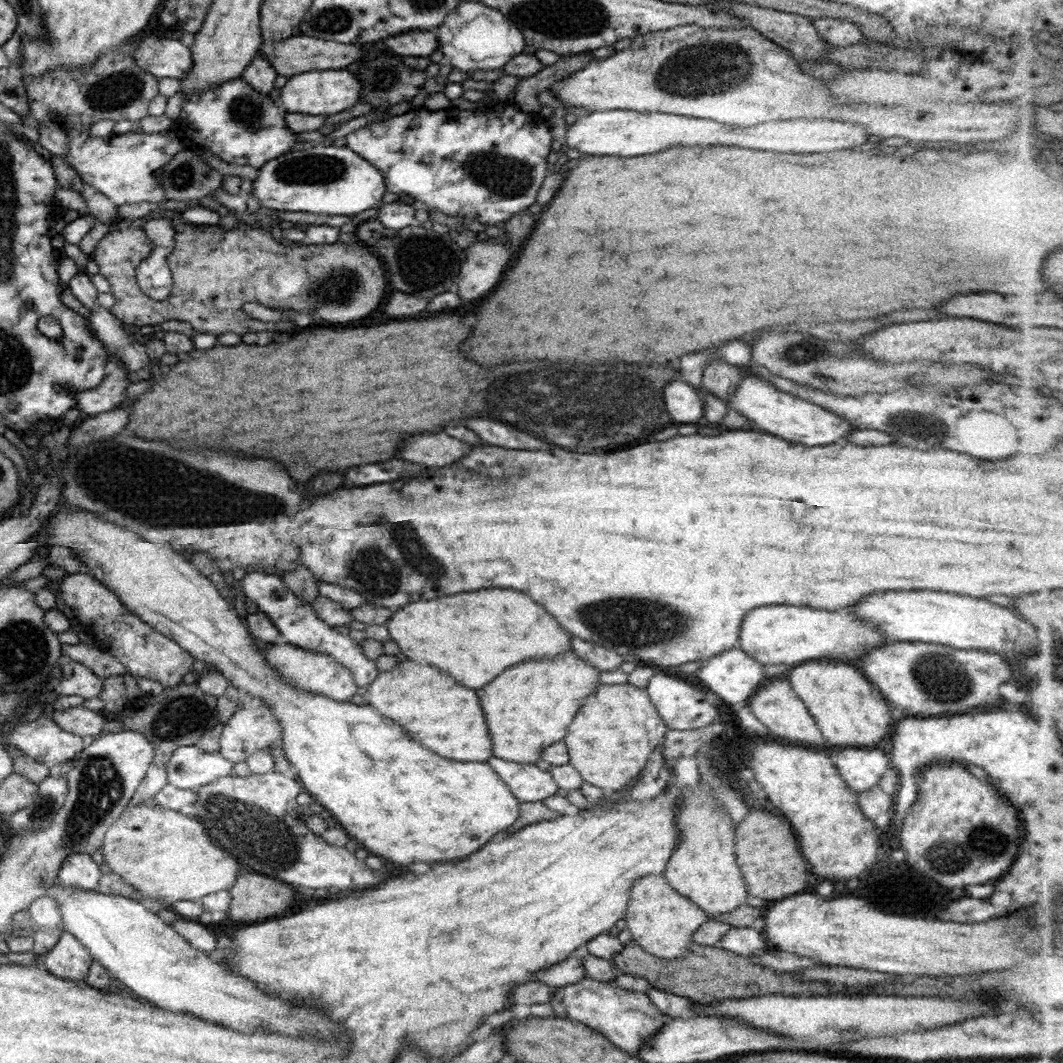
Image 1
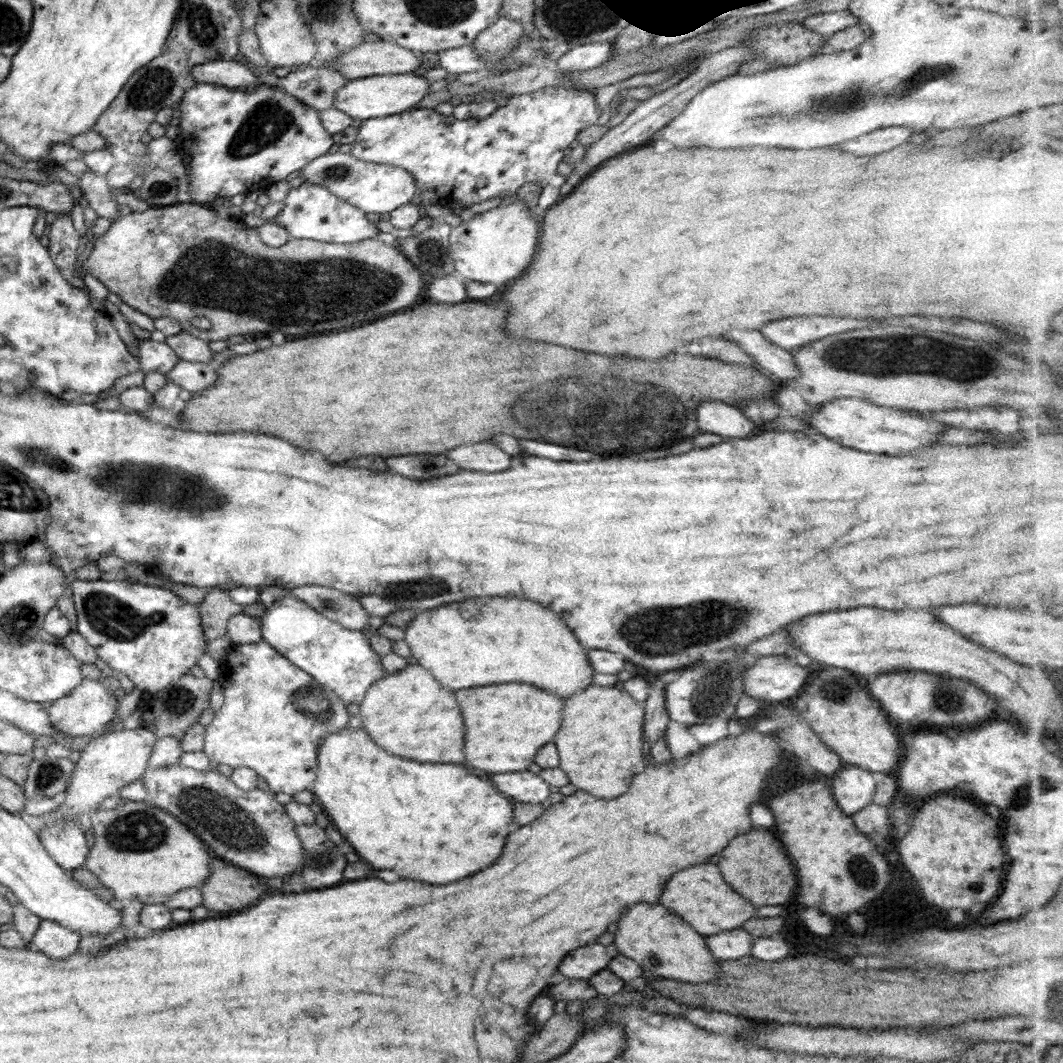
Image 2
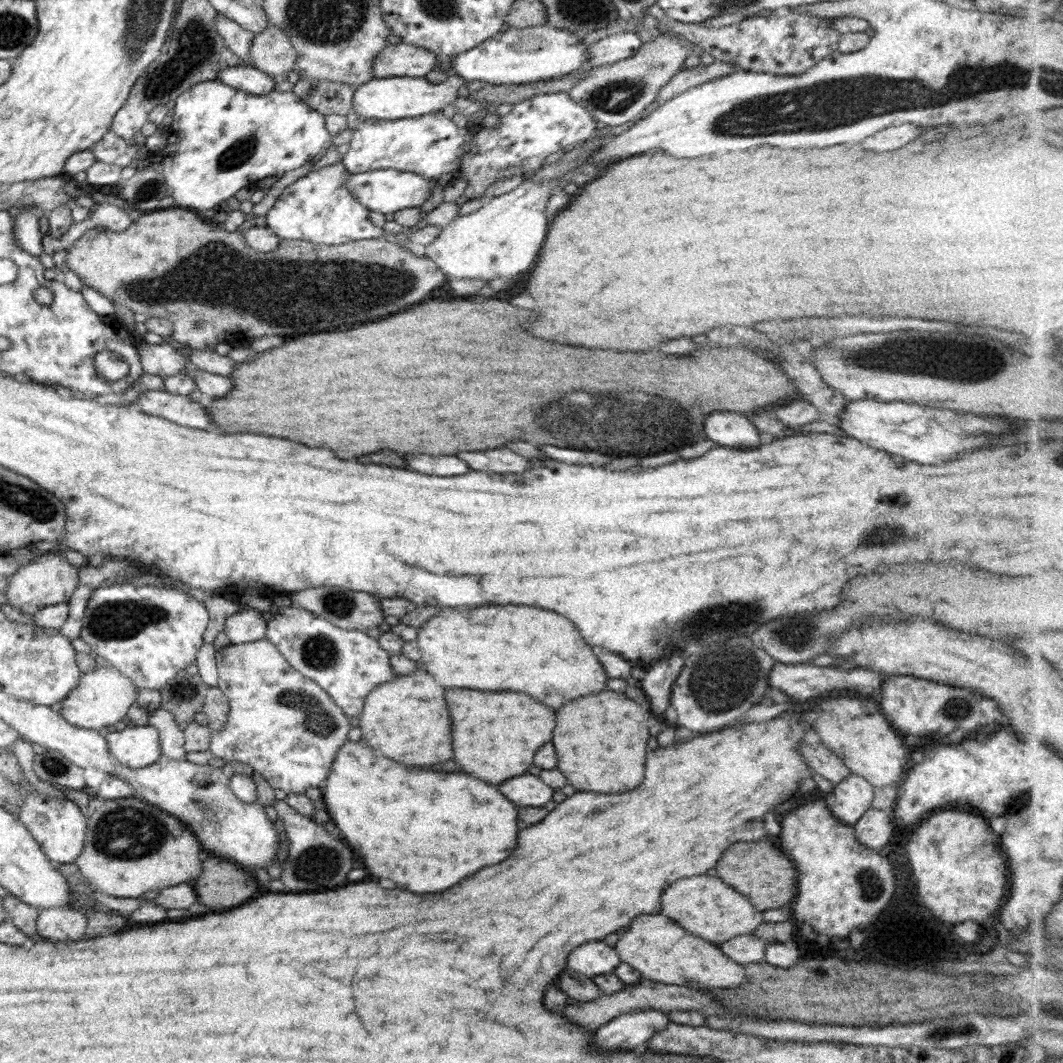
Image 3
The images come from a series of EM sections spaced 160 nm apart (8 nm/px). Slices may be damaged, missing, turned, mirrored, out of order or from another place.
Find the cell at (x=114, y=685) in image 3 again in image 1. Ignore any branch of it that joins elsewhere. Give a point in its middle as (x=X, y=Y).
(x=81, y=721)

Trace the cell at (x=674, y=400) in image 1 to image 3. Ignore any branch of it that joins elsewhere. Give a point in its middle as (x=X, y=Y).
(x=730, y=430)

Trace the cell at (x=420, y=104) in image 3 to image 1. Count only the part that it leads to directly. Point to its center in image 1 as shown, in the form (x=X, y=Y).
(x=327, y=93)

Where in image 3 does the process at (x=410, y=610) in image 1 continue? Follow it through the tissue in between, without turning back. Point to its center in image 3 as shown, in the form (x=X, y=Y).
(x=524, y=649)

